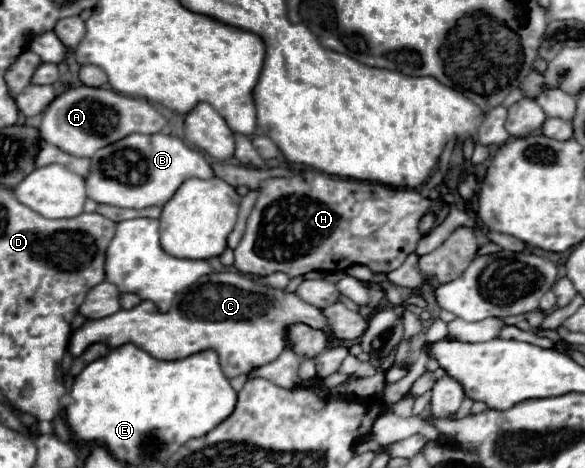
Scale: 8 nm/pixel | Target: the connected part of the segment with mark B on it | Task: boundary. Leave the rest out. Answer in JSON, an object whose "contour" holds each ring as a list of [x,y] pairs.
{"contour":[[[130,134],[122,138],[116,144],[110,144],[106,148],[100,148],[90,164],[90,176],[86,180],[88,198],[92,198],[98,204],[110,204],[110,206],[122,206],[122,208],[148,208],[148,206],[164,206],[178,186],[188,178],[212,178],[212,166],[204,158],[204,154],[184,140],[176,136],[166,134]]]}

